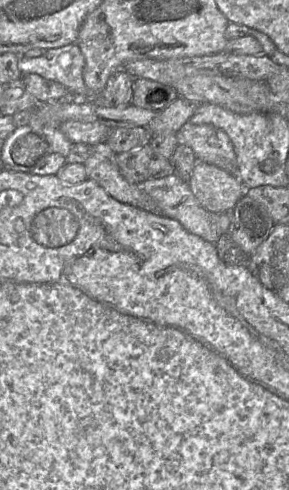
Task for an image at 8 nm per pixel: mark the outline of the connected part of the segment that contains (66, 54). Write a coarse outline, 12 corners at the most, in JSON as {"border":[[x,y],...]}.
{"border":[[77,43],[20,56],[22,74],[58,82],[70,99],[89,94]]}

